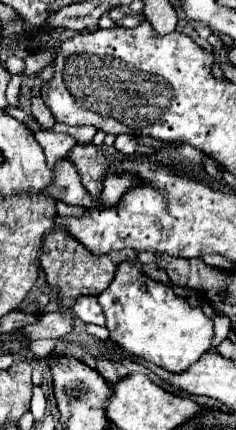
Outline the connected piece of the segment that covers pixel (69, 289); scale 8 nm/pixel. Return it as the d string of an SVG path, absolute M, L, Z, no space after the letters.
M56 227L52 233L48 233L44 237L40 265L42 265L44 273L46 273L46 283L52 289L56 289L58 303L64 305L64 307L72 307L76 297L80 297L80 295L98 295L98 293L102 293L102 289L106 289L106 285L110 285L110 281L114 279L116 263L126 259L136 261L137 254L133 249L126 248L96 257L96 255L88 253L78 241L74 241L74 237L70 237L66 233L66 229Z

